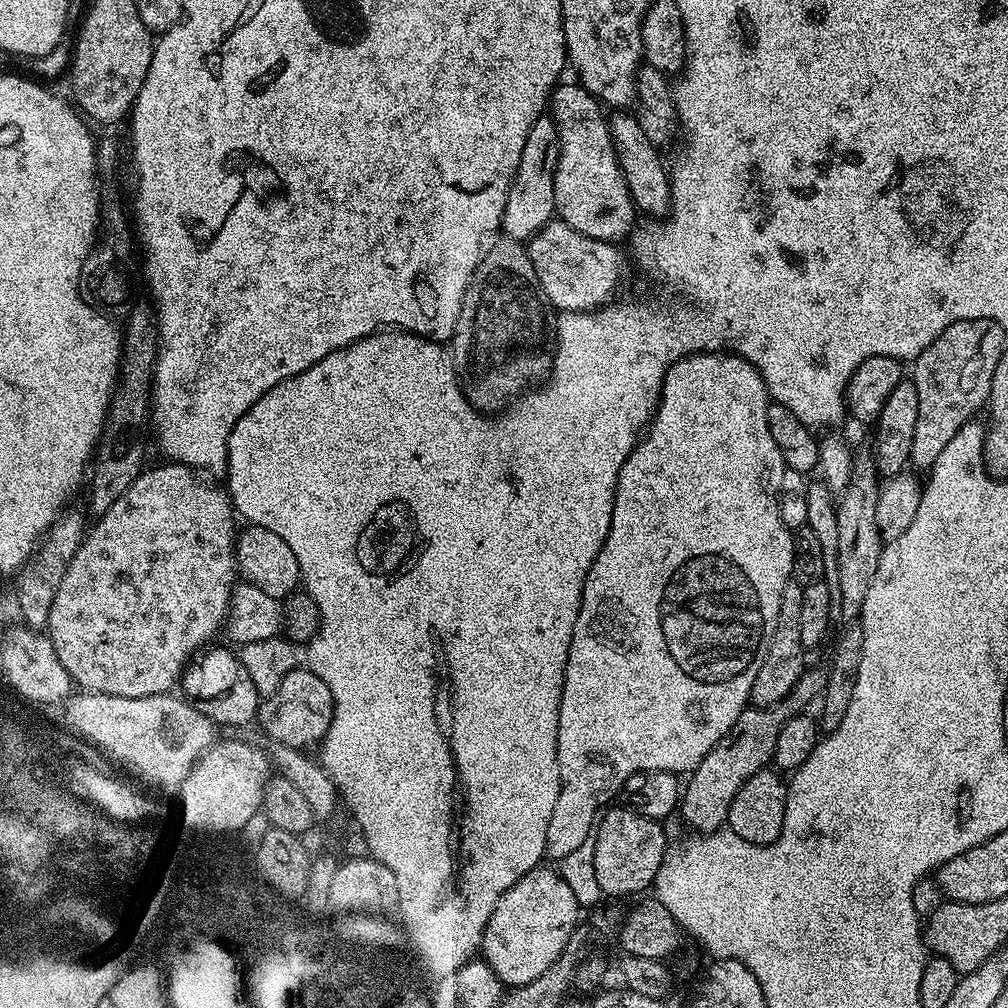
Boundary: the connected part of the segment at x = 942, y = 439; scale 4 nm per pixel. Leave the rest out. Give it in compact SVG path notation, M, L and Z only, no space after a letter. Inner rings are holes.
M963 320L946 326L922 354L915 357L910 379L918 390L918 426L914 426L914 446L910 446L910 464L914 469L931 470L946 442L973 419L976 411L988 403L998 358L1006 351L1006 334L993 320Z

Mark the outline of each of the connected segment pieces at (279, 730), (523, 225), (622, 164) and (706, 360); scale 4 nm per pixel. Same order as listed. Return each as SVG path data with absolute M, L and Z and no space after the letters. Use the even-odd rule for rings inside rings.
M298 666L282 678L282 686L274 694L263 697L258 709L258 725L269 740L277 740L286 746L301 750L312 750L323 740L334 714L334 698L330 686L318 678L306 666Z
M545 114L530 126L530 134L526 134L526 146L522 146L522 158L518 162L516 177L512 180L510 194L506 198L504 219L502 221L503 235L521 242L532 239L532 235L542 230L553 219L554 206L554 174L556 160L560 156L558 130L551 115Z
M620 110L609 119L608 129L614 142L614 150L618 158L618 166L626 178L628 193L632 195L632 203L636 205L637 213L648 218L663 218L669 215L672 207L672 182L669 169L664 168L661 149L646 138L646 130L642 130L639 119L628 110Z
M699 352L696 356L683 356L668 368L660 391L660 402L632 453L622 462L614 494L614 514L606 542L598 550L598 558L586 574L582 590L582 602L578 610L578 622L568 651L566 674L562 686L562 698L558 710L558 770L560 793L554 802L554 814L550 814L550 826L546 826L545 857L549 861L565 860L582 842L593 835L598 813L624 791L624 784L639 772L691 773L702 758L714 750L716 743L738 722L744 708L749 707L754 678L762 670L766 650L770 650L770 638L774 638L774 626L778 622L782 590L793 579L795 562L794 536L784 525L780 513L780 500L776 495L784 484L786 465L778 442L770 435L768 406L770 397L760 372L740 356L723 352Z

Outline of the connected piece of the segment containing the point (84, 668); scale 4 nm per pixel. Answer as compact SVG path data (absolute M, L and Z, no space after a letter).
M160 463L164 464L158 465L157 468L145 467L137 480L121 494L118 502L114 502L114 506L110 506L110 510L106 510L97 519L100 521L93 528L91 525L84 543L74 554L66 578L62 578L62 586L54 596L54 606L50 608L46 635L51 638L54 654L58 654L58 662L66 666L66 674L70 674L73 685L79 686L85 692L112 694L118 698L146 698L171 693L175 689L172 687L181 683L185 668L192 663L197 653L205 646L211 645L211 640L219 632L221 635L232 607L232 590L238 580L235 550L238 527L236 528L237 517L234 515L231 499L223 487L215 488L214 485L207 484L212 482L184 464Z

